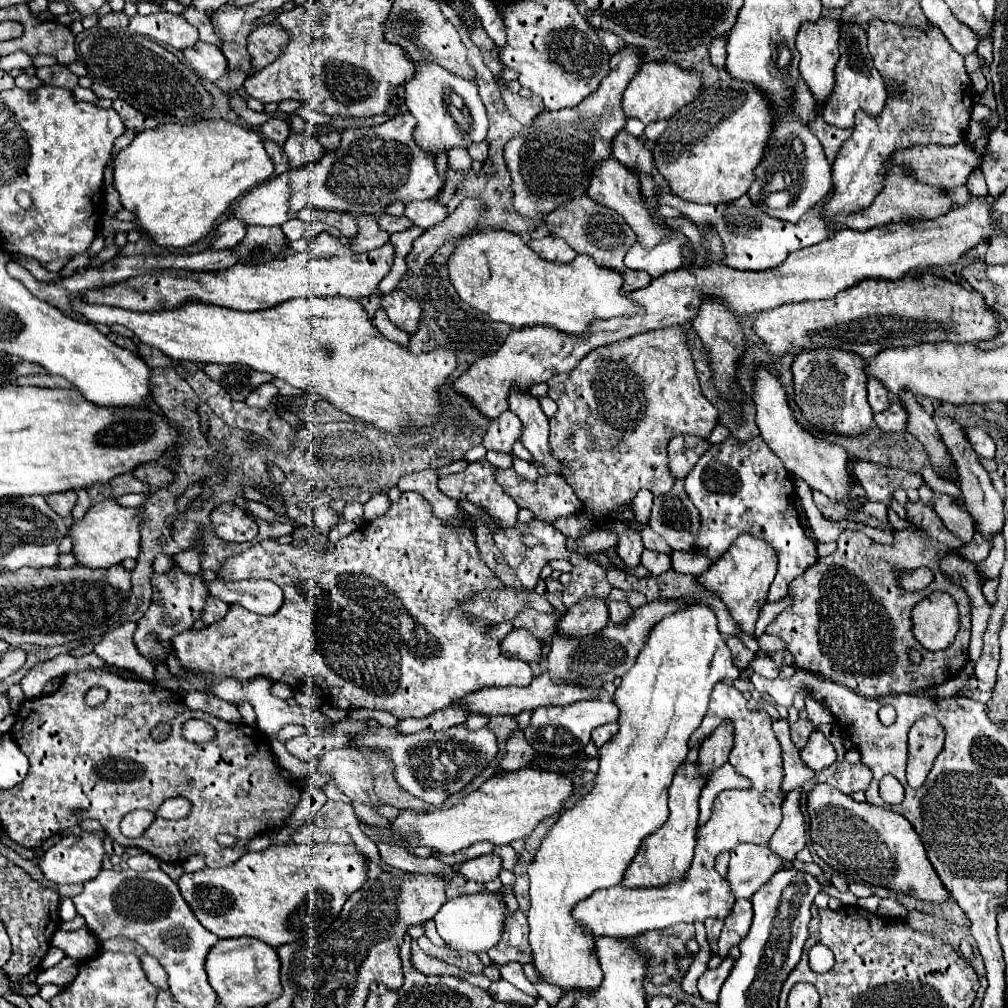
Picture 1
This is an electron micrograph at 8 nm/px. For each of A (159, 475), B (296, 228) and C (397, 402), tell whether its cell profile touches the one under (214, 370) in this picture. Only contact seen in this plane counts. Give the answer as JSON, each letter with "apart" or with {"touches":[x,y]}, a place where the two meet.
{"A":"apart","B":"apart","C":{"touches":[241,364]}}

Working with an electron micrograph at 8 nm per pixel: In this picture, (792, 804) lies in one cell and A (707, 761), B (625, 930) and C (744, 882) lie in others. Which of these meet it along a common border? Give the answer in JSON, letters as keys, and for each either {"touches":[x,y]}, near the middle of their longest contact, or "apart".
{"A":"apart","B":{"touches":[781,820]},"C":{"touches":[774,852]}}

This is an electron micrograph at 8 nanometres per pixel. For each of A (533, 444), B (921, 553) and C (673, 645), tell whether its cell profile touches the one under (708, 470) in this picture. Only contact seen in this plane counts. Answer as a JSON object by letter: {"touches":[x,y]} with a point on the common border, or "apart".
{"A":"apart","B":{"touches":[799,576]},"C":"apart"}

